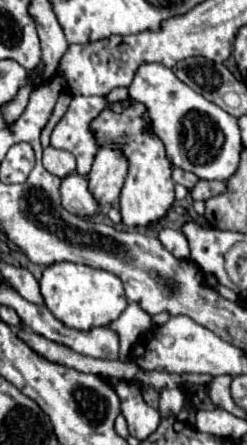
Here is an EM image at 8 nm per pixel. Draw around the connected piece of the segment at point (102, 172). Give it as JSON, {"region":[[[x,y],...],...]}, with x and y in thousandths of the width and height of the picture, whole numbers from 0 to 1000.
{"region":[[[457,326],[409,330],[360,389],[360,425],[409,461],[449,461],[482,447],[514,389],[522,357],[506,357],[506,335]]]}

